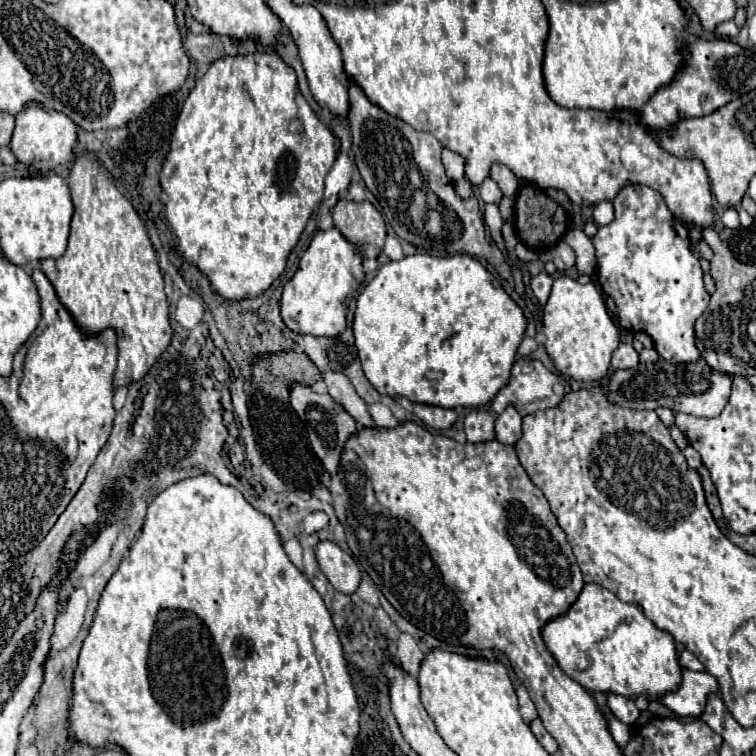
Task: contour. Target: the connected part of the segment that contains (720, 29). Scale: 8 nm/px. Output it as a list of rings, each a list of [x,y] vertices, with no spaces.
[[[725,20],[725,22],[721,22],[719,26],[717,26],[717,30],[715,30],[719,36],[723,36],[723,38],[729,38],[729,40],[733,40],[737,34],[739,34],[739,28],[735,26],[735,22],[733,20]]]

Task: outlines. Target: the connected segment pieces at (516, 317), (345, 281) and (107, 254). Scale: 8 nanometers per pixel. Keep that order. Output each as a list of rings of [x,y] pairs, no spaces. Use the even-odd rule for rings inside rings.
[[[413,254],[403,260],[383,264],[375,278],[357,298],[353,318],[355,346],[367,380],[373,388],[391,398],[407,398],[413,404],[441,408],[479,408],[507,384],[517,348],[525,336],[525,316],[503,290],[501,280],[467,254],[435,258]]]
[[[337,228],[317,232],[301,258],[295,276],[283,286],[283,296],[279,306],[285,326],[297,334],[327,336],[327,338],[339,336],[345,330],[345,318],[347,318],[345,302],[349,302],[349,298],[361,286],[361,282],[363,282],[363,268],[357,246],[347,242]]]
[[[89,156],[75,160],[69,188],[75,206],[69,246],[61,258],[41,260],[41,270],[85,336],[97,336],[107,328],[117,330],[119,360],[113,388],[131,386],[151,370],[171,344],[163,274],[135,208]]]

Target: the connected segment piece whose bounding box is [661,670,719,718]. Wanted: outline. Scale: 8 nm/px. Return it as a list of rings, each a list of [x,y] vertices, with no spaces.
[[[683,670],[683,682],[681,682],[679,690],[663,696],[661,704],[665,704],[677,716],[699,718],[707,706],[709,694],[713,694],[717,690],[719,690],[719,684],[711,674]]]

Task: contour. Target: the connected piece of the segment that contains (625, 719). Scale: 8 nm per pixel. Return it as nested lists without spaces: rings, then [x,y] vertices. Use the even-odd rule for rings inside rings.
[[[609,694],[607,706],[611,708],[613,716],[615,716],[617,720],[621,720],[623,724],[633,724],[633,722],[639,718],[639,710],[637,710],[635,702],[633,702],[633,700],[627,700],[625,696]]]

